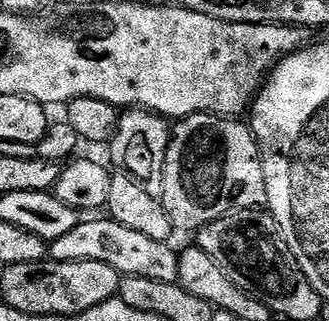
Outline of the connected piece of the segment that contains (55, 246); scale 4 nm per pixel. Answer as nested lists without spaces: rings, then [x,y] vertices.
[[[95,219],[80,220],[79,225],[69,231],[69,235],[61,235],[61,239],[50,242],[50,260],[109,263],[109,267],[113,267],[123,277],[157,279],[161,283],[178,282],[179,253],[171,250],[172,246],[168,242],[149,239],[110,219],[91,220]]]

